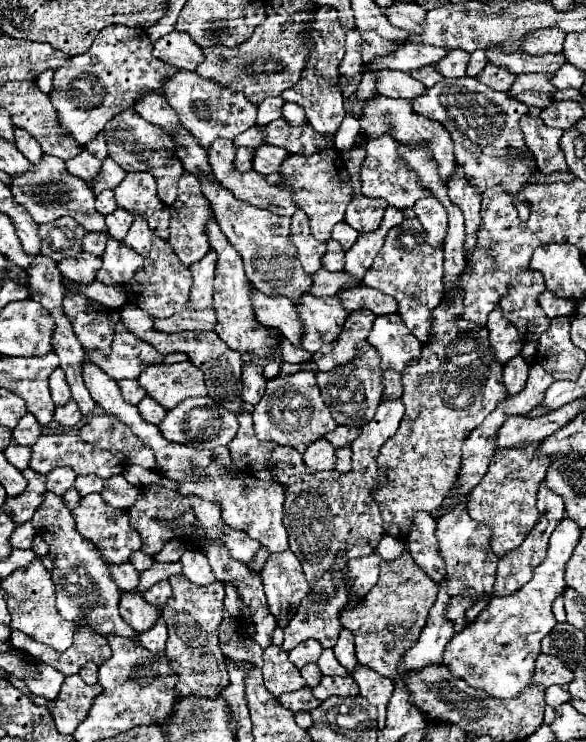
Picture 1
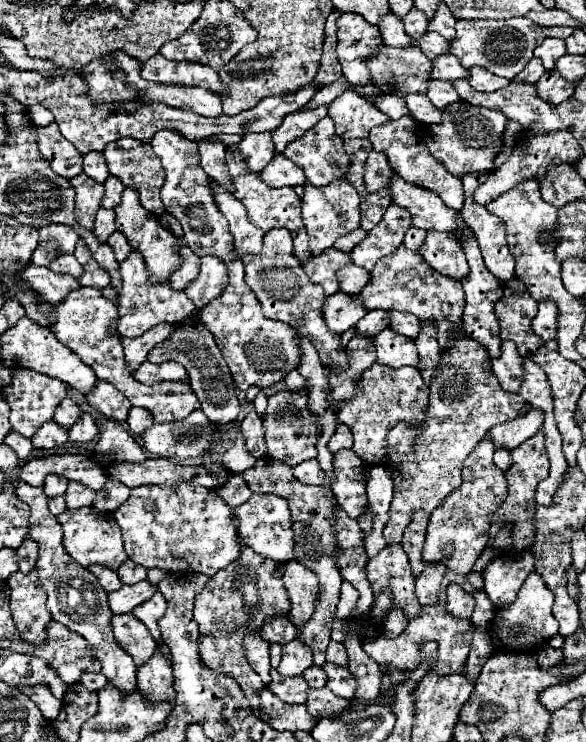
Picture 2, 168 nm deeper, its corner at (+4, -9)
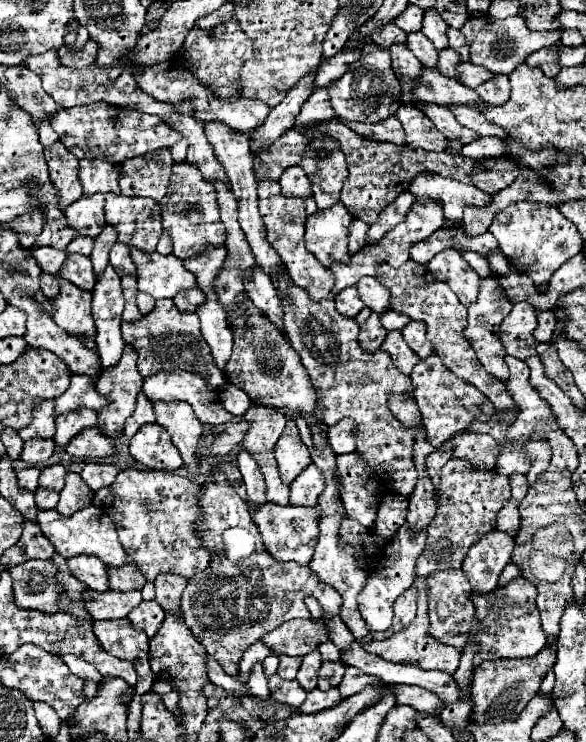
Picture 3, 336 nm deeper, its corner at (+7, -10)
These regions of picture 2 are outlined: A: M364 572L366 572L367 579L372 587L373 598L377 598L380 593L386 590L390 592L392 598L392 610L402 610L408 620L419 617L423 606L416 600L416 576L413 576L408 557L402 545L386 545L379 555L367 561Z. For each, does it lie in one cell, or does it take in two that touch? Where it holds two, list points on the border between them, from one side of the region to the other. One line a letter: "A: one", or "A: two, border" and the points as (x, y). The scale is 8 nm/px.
A: one

